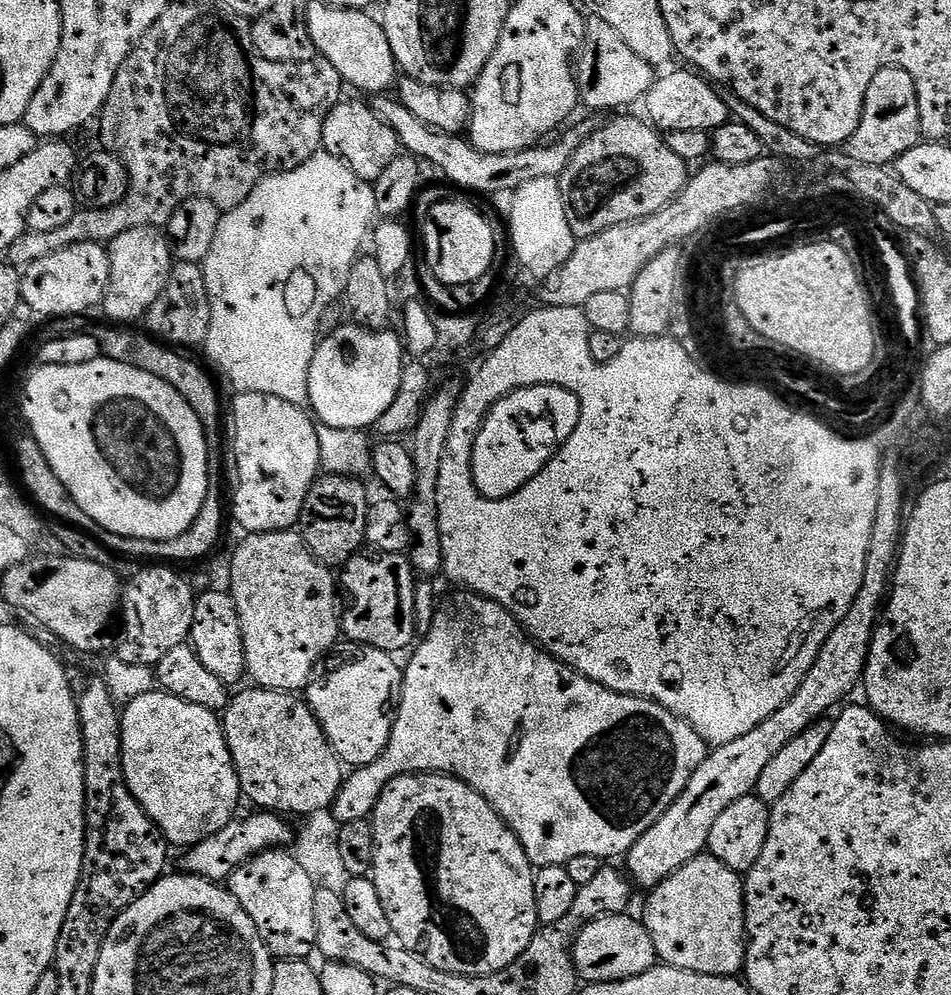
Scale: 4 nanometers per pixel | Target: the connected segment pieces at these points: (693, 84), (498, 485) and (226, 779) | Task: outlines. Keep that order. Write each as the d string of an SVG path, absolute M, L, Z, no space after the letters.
M692 70L687 71L676 72L665 80L664 77L657 79L652 85L652 91L646 97L647 119L664 134L676 131L715 133L730 120L724 97L719 91L716 93L712 89L715 87L703 75Z
M552 385L515 390L495 403L477 432L472 452L471 472L481 495L490 501L507 500L523 491L576 432L580 416L579 398Z
M153 690L123 705L120 717L120 761L130 794L146 810L169 845L195 846L210 836L219 836L233 823L232 815L242 801L240 779L224 737L224 726L217 713L192 704L167 691Z

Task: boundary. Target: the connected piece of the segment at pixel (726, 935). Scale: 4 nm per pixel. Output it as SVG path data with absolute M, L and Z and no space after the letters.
M701 854L670 874L670 878L651 889L647 896L648 905L644 908L642 923L654 942L657 957L663 963L703 976L736 978L743 973L748 922L744 913L744 881L741 873L730 870L711 854Z

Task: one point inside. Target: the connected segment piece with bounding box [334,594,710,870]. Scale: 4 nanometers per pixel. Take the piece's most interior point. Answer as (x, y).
(574, 768)

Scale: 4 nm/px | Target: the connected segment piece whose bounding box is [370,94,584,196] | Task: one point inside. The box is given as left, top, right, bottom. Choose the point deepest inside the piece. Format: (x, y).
(456, 159)

